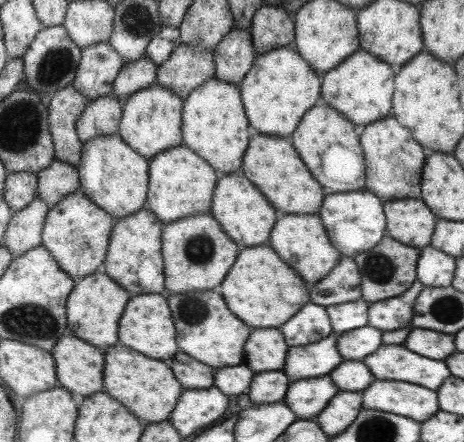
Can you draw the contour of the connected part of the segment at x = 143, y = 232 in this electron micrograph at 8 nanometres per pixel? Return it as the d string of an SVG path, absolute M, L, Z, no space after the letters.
M144 207L127 217L115 220L109 234L101 270L131 296L164 291L161 230L163 223Z

